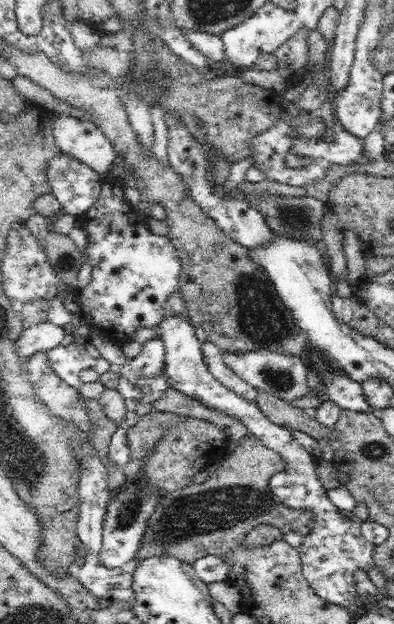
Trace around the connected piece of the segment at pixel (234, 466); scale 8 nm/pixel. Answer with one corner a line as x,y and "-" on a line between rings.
248,433
237,441
233,452
229,453
219,467
214,471
217,474
215,487
197,487
195,482
174,492
169,492
165,497
158,498
144,539
140,545
139,552
135,555
137,565
147,559
147,557
163,557
169,555
180,561
187,561
193,565
195,561
207,555
217,555
221,557
233,549
237,549
243,542
247,533
255,529
257,525
273,525
283,533
287,531
299,531
304,537
312,533
313,512
311,510
301,510
291,508
277,497
272,495
269,487
271,476
280,470
285,469
285,458
281,454
267,447
257,436

